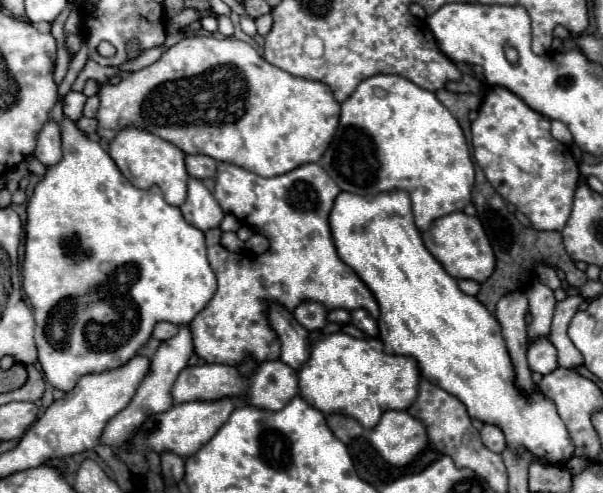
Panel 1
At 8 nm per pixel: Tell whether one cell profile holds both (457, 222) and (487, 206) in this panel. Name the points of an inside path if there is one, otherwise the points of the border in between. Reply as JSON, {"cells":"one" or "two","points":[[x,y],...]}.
{"cells":"two","points":[[477,216],[484,226],[495,255],[494,272],[481,284]]}

